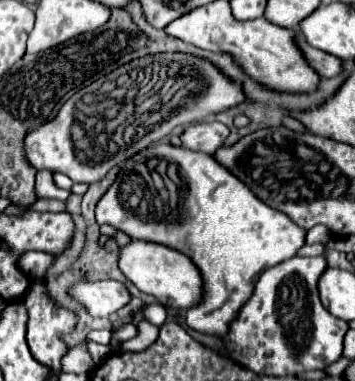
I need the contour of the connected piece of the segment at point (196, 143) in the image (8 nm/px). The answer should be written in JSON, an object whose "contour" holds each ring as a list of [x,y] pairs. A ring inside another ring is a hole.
{"contour":[[[196,122],[182,132],[180,140],[182,140],[182,146],[190,150],[212,154],[216,148],[224,144],[224,138],[228,136],[228,132],[230,130],[220,122]]]}

